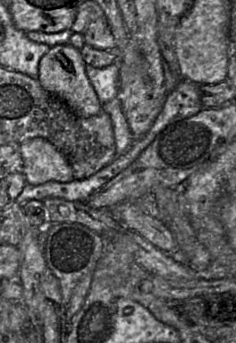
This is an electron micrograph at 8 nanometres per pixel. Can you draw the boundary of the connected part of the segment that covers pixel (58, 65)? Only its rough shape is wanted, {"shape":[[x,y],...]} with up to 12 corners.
{"shape":[[51,47],[39,63],[41,86],[82,118],[103,105],[81,51]]}

